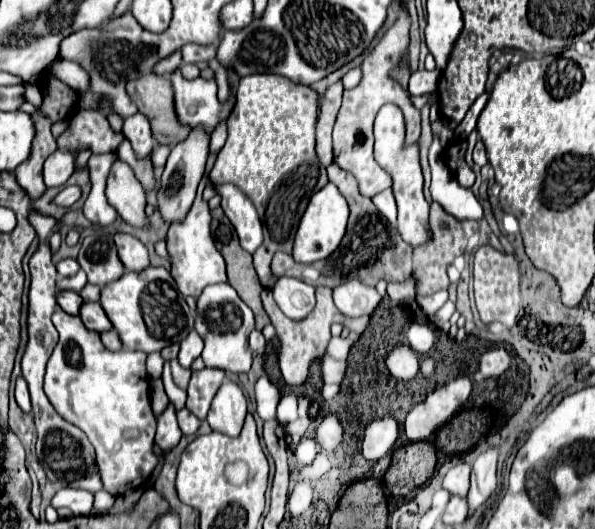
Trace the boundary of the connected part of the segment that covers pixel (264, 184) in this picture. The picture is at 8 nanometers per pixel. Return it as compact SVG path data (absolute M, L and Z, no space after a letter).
M250 74L250 76L244 76L240 78L240 86L238 86L238 96L236 96L236 108L232 108L230 116L228 116L228 140L224 144L224 148L218 152L216 156L216 162L214 162L214 168L210 172L210 178L212 182L216 184L224 184L224 182L230 182L230 184L236 184L242 188L244 194L248 194L248 198L252 200L252 204L256 206L258 210L258 216L260 216L260 222L262 222L262 228L264 228L264 236L266 240L262 242L262 246L254 252L254 268L258 272L258 278L262 280L262 286L264 288L272 288L274 286L274 278L272 278L272 272L270 272L270 262L272 262L272 256L282 250L282 252L292 252L292 240L294 240L294 234L296 234L296 228L298 228L298 222L300 222L300 216L304 214L304 208L312 196L312 192L318 192L320 188L324 188L324 184L328 182L326 178L326 168L318 162L318 156L314 152L314 128L316 128L316 116L318 116L318 108L320 108L320 96L316 90L312 90L310 86L304 86L304 84L294 84L292 80L284 78L284 76L278 76L278 74Z

